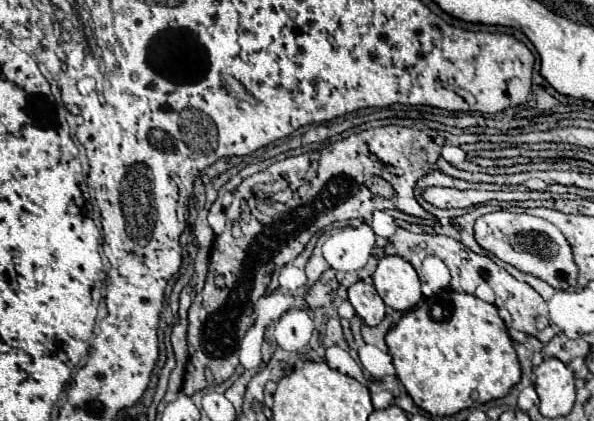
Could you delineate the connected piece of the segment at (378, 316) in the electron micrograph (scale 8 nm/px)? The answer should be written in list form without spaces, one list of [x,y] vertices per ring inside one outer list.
[[[358,281],[348,289],[348,301],[352,303],[356,315],[370,327],[376,327],[384,315],[386,315],[386,305],[376,293],[372,283]]]

